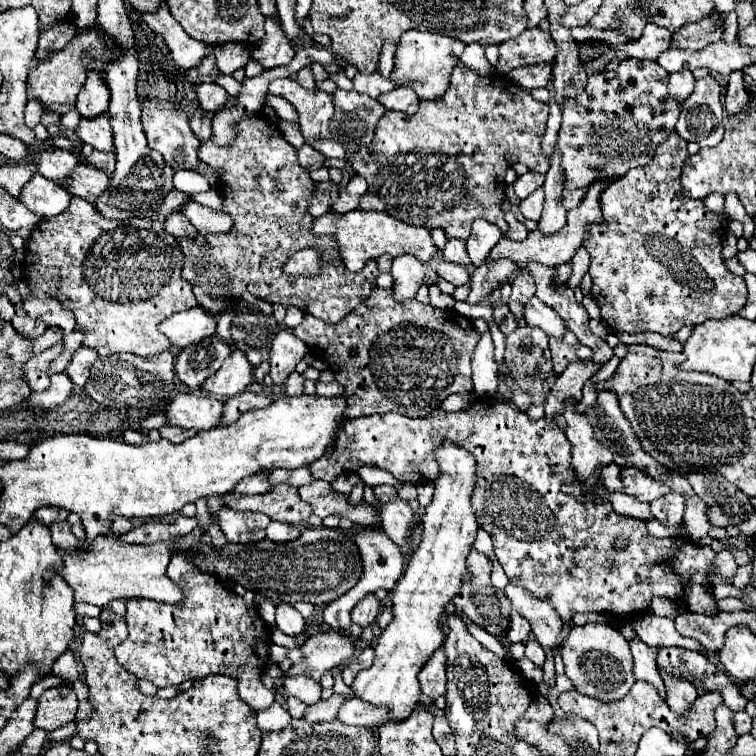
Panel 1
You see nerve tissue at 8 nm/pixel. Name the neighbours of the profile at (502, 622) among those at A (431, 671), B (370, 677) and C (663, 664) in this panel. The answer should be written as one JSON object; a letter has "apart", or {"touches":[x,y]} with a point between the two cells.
{"A":"apart","B":{"touches":[463,577]},"C":"apart"}

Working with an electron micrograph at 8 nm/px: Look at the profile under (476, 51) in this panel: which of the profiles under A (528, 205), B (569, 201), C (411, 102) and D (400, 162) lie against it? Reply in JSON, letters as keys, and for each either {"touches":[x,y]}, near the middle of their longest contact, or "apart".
{"A":"apart","B":"apart","C":"apart","D":{"touches":[478,72]}}

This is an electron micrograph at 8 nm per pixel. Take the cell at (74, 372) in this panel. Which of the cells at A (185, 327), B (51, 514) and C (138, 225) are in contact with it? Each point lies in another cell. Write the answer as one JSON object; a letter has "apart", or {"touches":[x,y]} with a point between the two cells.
{"A":"apart","B":"apart","C":{"touches":[91,348]}}

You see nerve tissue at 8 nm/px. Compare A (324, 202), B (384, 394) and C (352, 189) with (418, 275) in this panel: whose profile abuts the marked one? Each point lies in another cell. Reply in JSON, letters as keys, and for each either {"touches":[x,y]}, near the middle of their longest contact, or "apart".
{"A":"apart","B":{"touches":[400,300]},"C":"apart"}

